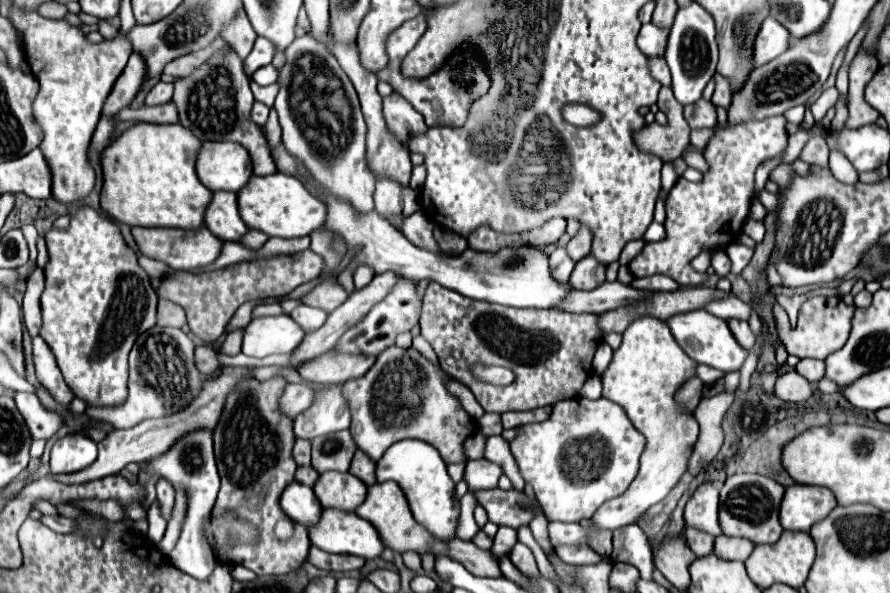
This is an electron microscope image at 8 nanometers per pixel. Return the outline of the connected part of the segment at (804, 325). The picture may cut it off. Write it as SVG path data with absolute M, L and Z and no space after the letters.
M815 296L815 298L811 298L803 304L795 330L788 324L788 316L778 303L774 305L773 314L779 338L783 340L789 354L793 354L797 358L825 360L829 354L833 354L833 352L837 352L839 348L845 346L847 336L849 336L849 328L851 328L853 306L847 306L837 296Z

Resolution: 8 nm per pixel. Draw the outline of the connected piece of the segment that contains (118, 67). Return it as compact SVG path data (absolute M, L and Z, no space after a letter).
M13 6L7 18L13 28L21 32L25 60L41 84L33 102L33 114L45 132L39 148L45 152L53 172L53 198L61 204L79 202L95 186L95 172L87 160L87 146L101 118L103 102L127 66L133 52L131 44L125 36L93 44L85 38L81 28L65 20L43 18L37 10Z

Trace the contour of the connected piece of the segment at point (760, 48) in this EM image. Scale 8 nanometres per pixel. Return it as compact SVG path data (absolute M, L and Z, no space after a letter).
M767 18L761 24L757 38L753 42L753 66L767 64L775 56L779 56L787 44L789 44L789 32L785 32L785 28L777 24L777 20Z

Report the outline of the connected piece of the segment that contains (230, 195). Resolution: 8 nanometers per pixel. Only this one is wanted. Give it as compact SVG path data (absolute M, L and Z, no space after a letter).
M215 192L203 218L205 226L223 242L237 242L247 232L247 226L241 222L241 216L237 212L235 192Z

